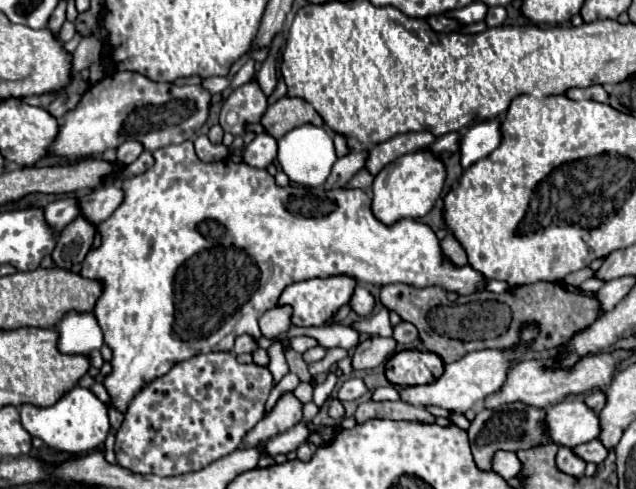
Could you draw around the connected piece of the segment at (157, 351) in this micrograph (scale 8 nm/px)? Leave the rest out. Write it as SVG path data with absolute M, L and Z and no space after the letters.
M183 141L179 145L169 145L163 149L157 149L153 153L155 163L151 169L147 169L141 175L133 175L121 181L121 191L125 193L123 203L115 209L115 213L103 221L99 225L99 233L101 233L101 245L93 251L87 253L85 261L83 261L83 269L81 275L89 277L89 279L99 279L103 283L103 295L99 297L93 315L103 331L105 343L111 347L113 351L113 373L109 377L105 377L105 387L111 395L111 405L125 411L127 403L139 393L141 387L149 385L153 379L165 375L173 365L191 359L199 353L209 353L209 351L231 351L233 343L239 335L251 335L251 337L261 337L259 335L259 325L257 319L259 315L277 305L279 295L283 293L285 287L289 287L291 283L299 283L299 281L307 281L307 279L315 279L315 277L331 277L331 275L349 275L355 277L359 281L359 285L363 283L373 283L373 285L389 285L389 283L407 283L407 285L415 285L415 287L427 287L427 285L441 285L447 291L457 291L459 295L467 295L473 293L475 289L483 289L487 279L473 271L469 265L467 267L453 267L439 249L439 241L435 237L435 233L431 231L429 225L419 223L415 219L399 219L393 225L385 225L381 223L373 211L371 211L371 197L367 191L363 189L349 189L349 187L341 187L341 189L333 189L333 191L325 191L323 187L301 187L301 185L287 185L281 187L275 183L273 175L267 173L267 169L257 169L245 163L233 163L231 159L227 161L215 161L215 163L205 163L195 155L193 149L193 141Z

